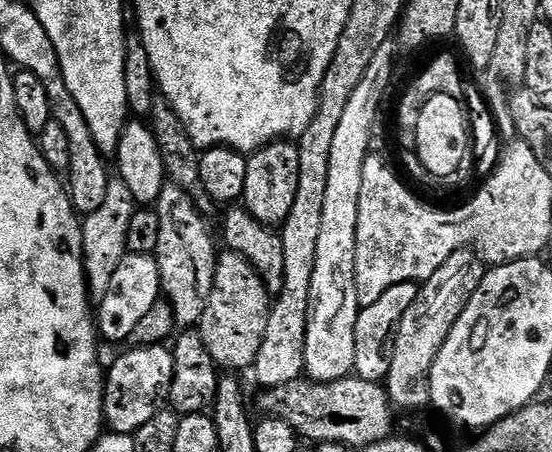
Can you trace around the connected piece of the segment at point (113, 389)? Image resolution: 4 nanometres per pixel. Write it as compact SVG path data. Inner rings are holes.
M165 343L126 348L124 352L114 359L113 366L108 366L103 405L106 426L112 432L132 435L143 427L143 423L148 423L151 415L155 415L168 398L171 379L175 375L175 359L172 348Z

